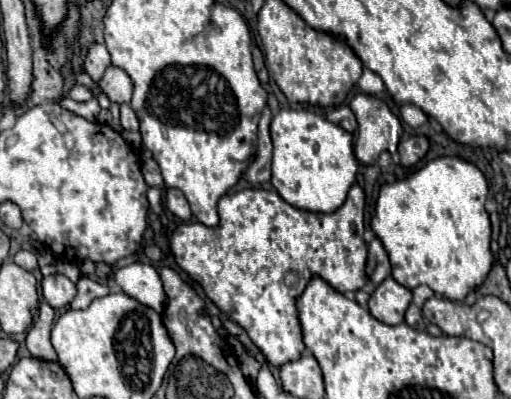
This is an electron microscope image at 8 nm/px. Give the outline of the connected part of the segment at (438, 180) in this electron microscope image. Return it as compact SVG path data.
M435 158L411 176L383 184L371 230L389 254L393 278L411 290L425 284L449 300L463 300L469 290L475 290L493 268L485 200L483 172L461 158Z

